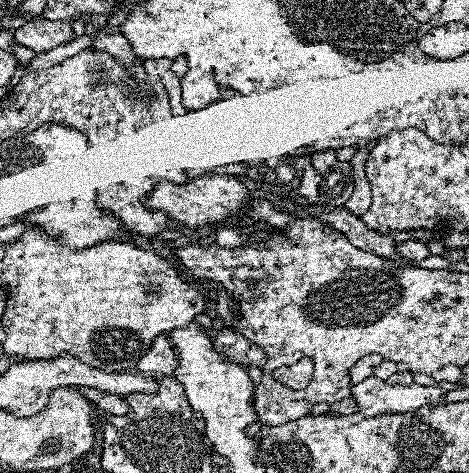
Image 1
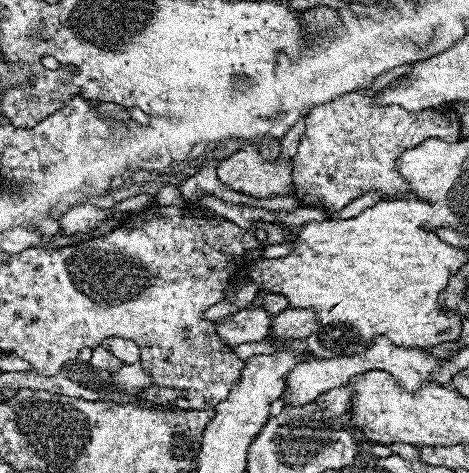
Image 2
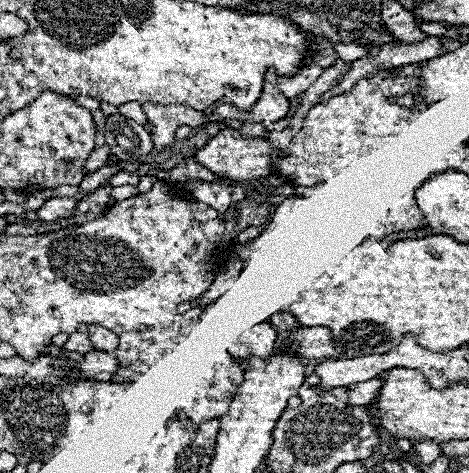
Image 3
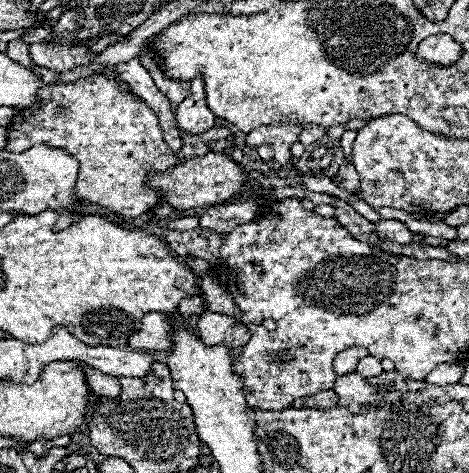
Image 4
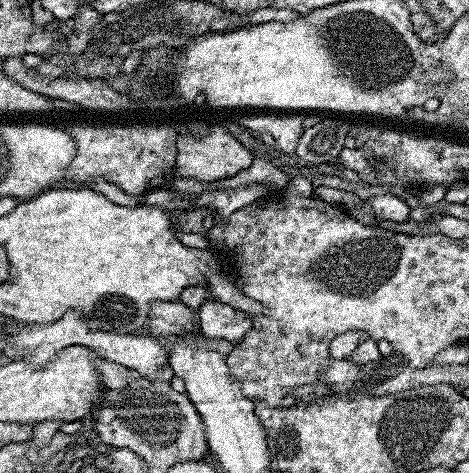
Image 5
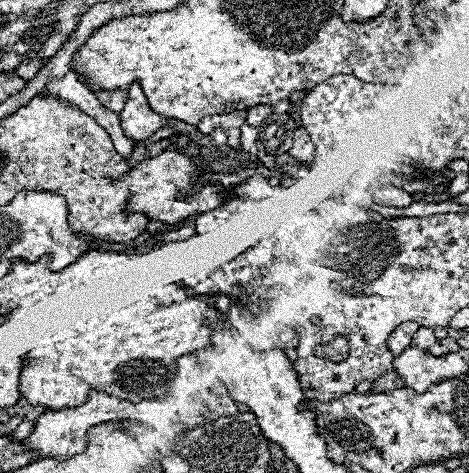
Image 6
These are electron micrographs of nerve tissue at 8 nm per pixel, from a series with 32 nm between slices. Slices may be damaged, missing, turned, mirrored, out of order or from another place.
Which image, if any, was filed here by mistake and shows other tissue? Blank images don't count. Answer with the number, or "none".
none

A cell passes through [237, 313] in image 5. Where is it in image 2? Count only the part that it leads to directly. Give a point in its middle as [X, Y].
[251, 325]

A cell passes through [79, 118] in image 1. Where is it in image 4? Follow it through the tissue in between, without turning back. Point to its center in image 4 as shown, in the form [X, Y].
[116, 137]

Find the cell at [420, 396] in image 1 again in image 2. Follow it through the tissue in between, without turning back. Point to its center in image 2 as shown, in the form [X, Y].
[132, 379]

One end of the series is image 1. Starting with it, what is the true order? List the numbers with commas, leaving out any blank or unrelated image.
1, 6, 4, 3, 5, 2

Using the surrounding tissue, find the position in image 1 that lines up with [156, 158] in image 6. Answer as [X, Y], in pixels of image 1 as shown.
[217, 180]

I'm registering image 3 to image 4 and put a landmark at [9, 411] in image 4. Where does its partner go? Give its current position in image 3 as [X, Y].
[461, 417]

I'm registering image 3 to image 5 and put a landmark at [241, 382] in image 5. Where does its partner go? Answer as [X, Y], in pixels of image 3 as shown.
[231, 401]

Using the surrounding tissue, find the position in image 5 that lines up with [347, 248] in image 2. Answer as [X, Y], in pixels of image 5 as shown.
[121, 237]

